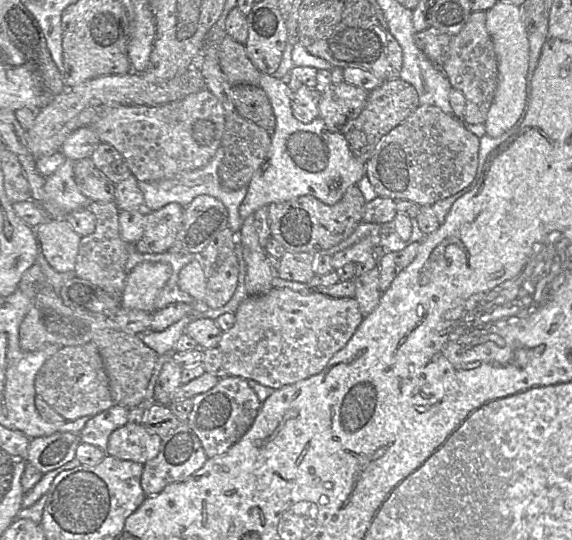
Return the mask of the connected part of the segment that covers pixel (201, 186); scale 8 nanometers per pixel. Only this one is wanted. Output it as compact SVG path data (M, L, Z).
M222 145L217 149L213 158L203 167L183 171L170 179L155 182L138 182L139 188L144 197L143 209L145 211L156 211L169 203L178 203L184 208L188 206L194 198L200 195L209 195L221 201L228 211L228 227L236 234L240 232L243 220L239 215L239 208L246 197L248 186L239 190L228 190L222 187L218 169L224 158L224 148Z

